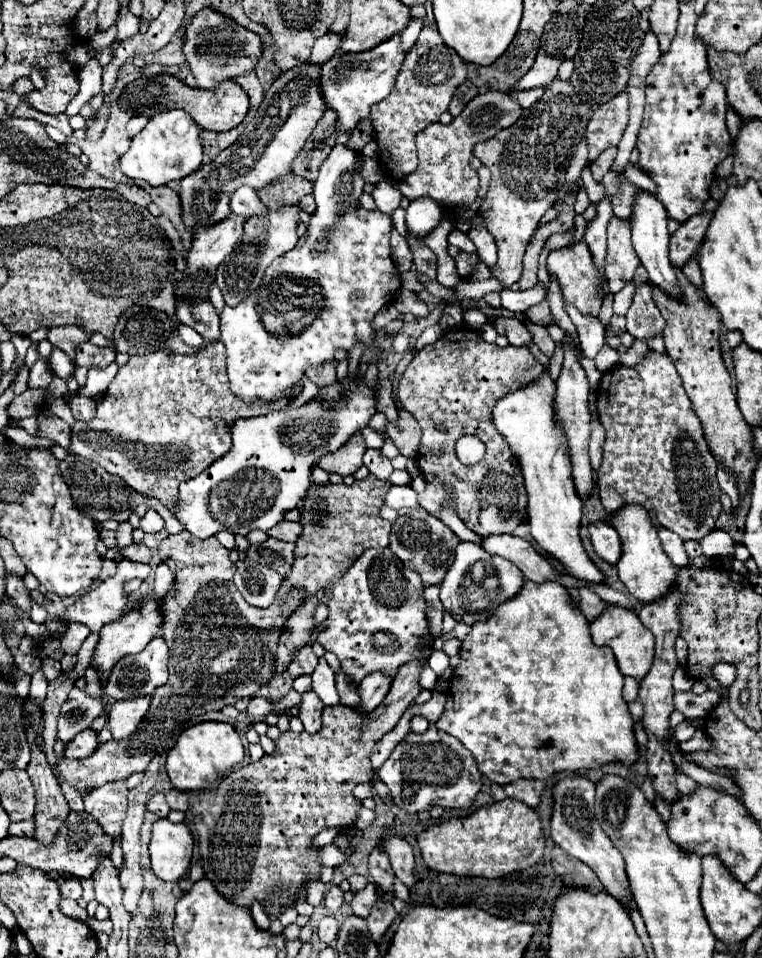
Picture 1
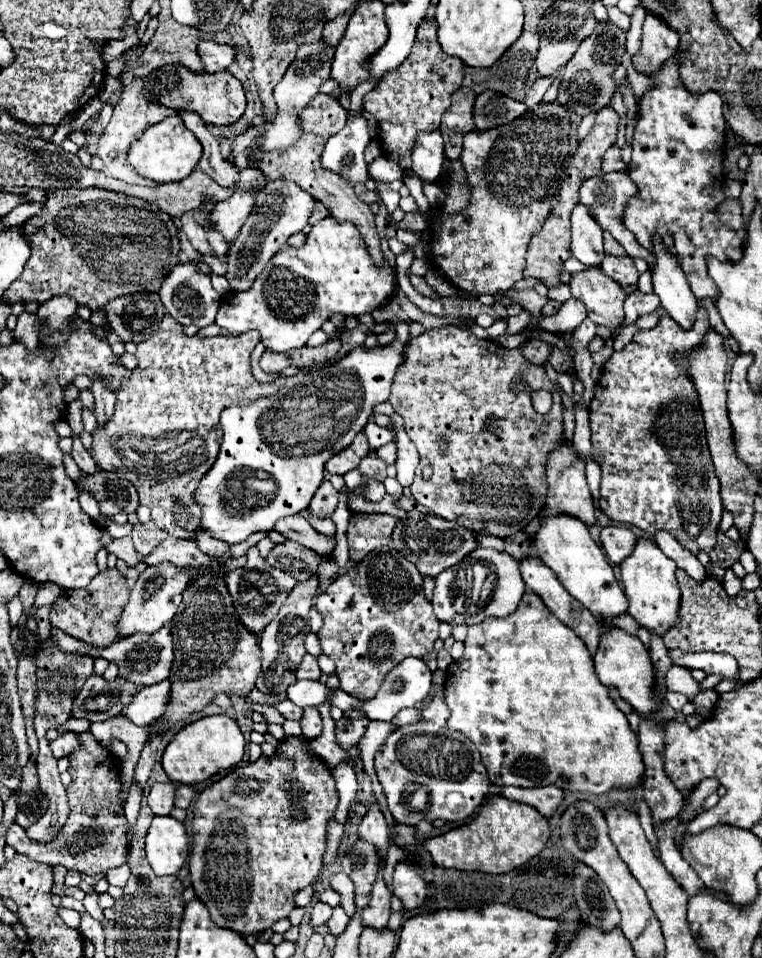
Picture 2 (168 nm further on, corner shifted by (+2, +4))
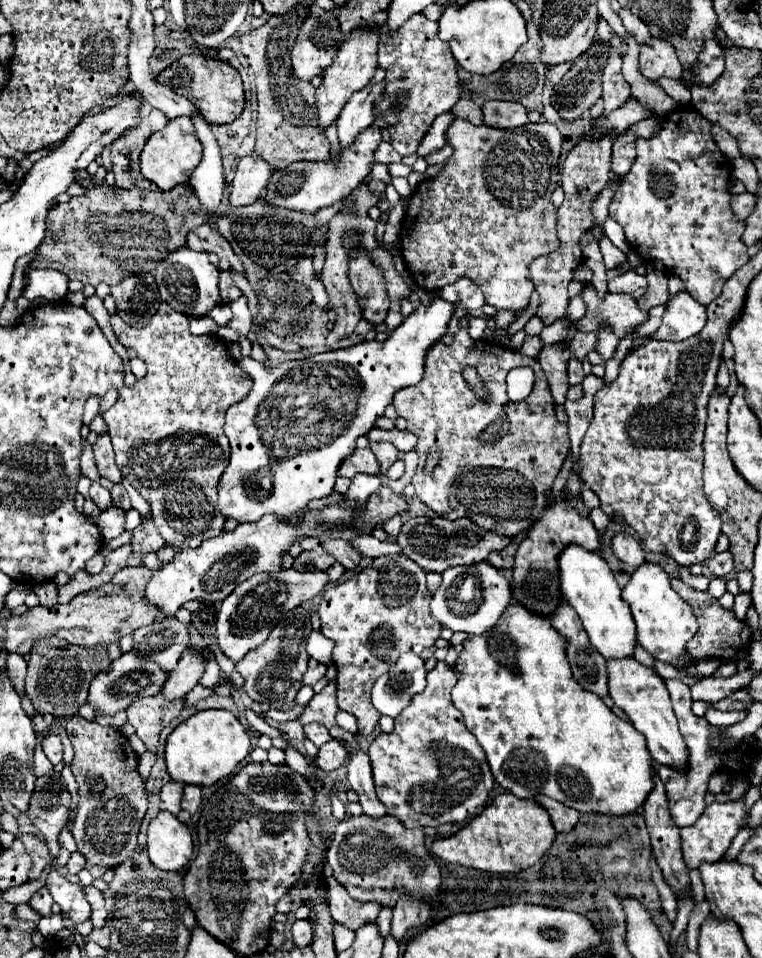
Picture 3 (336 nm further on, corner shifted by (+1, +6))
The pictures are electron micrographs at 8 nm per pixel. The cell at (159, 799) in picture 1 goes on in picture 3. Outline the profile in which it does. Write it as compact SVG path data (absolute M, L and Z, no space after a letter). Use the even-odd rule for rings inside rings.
M170 780L170 782L162 788L162 792L160 792L160 798L162 798L160 810L166 810L166 812L170 812L170 814L178 814L178 812L182 810L182 808L180 808L182 794L184 794L184 784Z

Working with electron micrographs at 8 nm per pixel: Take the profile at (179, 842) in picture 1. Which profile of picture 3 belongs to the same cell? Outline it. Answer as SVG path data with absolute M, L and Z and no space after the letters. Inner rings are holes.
M160 812L148 826L148 856L160 870L180 870L194 854L192 834L174 814Z

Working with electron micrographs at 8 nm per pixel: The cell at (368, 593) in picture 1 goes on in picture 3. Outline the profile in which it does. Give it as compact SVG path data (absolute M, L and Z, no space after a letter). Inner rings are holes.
M382 556L378 558L378 562L374 562L372 568L366 568L354 574L350 580L336 584L324 592L324 598L318 608L322 620L320 632L336 642L332 660L338 670L338 678L336 678L338 708L346 710L358 720L360 736L372 736L380 718L378 710L370 702L370 690L378 680L378 676L388 672L388 668L398 660L400 654L404 652L422 654L422 650L434 646L434 642L440 638L442 626L438 624L438 620L430 616L430 596L432 594L426 588L426 572L406 556Z

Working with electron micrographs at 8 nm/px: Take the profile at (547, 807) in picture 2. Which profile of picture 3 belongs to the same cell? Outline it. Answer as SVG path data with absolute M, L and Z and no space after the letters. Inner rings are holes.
M536 796L534 800L540 802L546 808L546 812L552 818L552 824L554 824L556 832L570 832L578 824L580 814L574 812L572 808L566 808L564 804L558 804L558 800L552 800L548 796Z

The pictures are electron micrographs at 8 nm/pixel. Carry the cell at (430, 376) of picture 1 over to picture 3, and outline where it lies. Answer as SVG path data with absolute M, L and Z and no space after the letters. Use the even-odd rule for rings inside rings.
M462 318L454 342L438 342L428 352L424 378L410 388L402 388L394 406L408 422L408 430L418 436L420 464L412 478L416 496L436 514L446 520L468 518L504 536L516 536L540 520L552 482L570 452L570 440L566 424L556 420L554 400L536 360L496 342L474 342L468 336L466 318ZM466 364L474 364L484 378L490 402L476 400L464 382L462 370ZM514 366L530 366L536 376L534 390L524 402L510 402L506 396L506 374ZM430 446L438 446L442 458L428 474L424 462Z

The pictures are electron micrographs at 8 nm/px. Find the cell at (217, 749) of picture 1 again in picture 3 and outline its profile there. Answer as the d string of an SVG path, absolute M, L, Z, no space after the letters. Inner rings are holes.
M202 710L174 728L166 742L166 766L172 780L194 786L212 786L230 776L250 752L250 736L228 710Z

